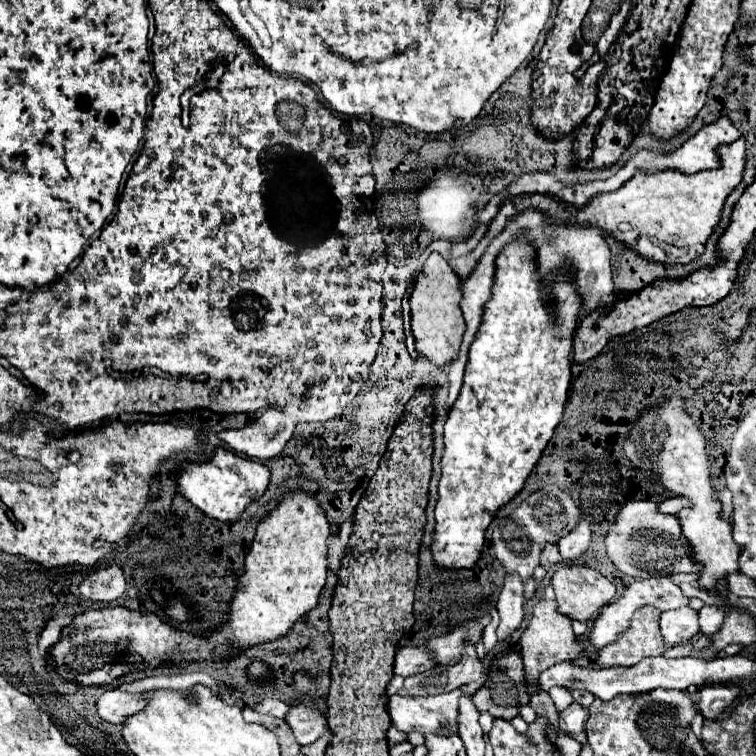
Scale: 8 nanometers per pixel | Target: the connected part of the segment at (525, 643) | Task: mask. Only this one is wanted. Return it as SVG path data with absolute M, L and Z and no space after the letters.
M541 600L533 608L533 618L531 618L529 628L521 634L521 658L523 658L523 666L525 666L525 676L535 676L537 672L543 672L545 668L549 668L557 662L575 660L575 658L583 658L583 656L587 656L587 654L571 628L571 620L559 612L555 602Z

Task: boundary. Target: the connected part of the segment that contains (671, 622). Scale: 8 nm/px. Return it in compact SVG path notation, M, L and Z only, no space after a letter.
M689 606L675 608L661 614L661 634L665 638L665 646L677 646L695 634L699 634L697 612Z

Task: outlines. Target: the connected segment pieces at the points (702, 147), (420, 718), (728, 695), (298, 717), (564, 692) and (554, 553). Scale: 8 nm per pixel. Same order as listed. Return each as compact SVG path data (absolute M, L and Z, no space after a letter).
M719 118L717 122L705 126L689 138L681 148L671 154L657 154L647 150L647 170L657 166L657 172L663 170L679 170L681 174L697 174L703 170L713 170L721 166L721 158L717 148L723 144L731 144L741 138L741 132L733 126L729 118Z
M485 674L475 680L475 682L467 682L461 688L447 692L447 694L439 694L439 696L425 696L425 698L411 698L411 696L391 696L389 698L389 714L393 724L401 730L401 732L421 732L421 734L429 734L429 732L457 732L457 722L459 722L459 698L461 696L473 696L481 686L485 684Z
M709 684L699 686L697 698L699 698L699 712L705 716L705 720L715 722L721 718L721 714L741 696L741 688L735 684Z
M291 706L291 710L287 712L287 722L293 728L293 734L297 736L299 744L311 744L325 732L329 732L327 718L317 706Z
M553 688L551 698L553 698L557 710L565 710L569 704L573 704L573 696L571 696L571 692L567 688Z
M547 544L547 548L545 548L543 554L541 554L541 566L547 570L547 574L551 574L553 568L555 568L557 564L561 564L561 562L563 562L563 560L561 560L561 556L559 556L557 546L555 546L555 544Z

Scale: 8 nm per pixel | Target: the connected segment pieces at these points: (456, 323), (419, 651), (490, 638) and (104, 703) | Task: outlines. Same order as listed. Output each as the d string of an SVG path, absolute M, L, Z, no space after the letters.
M447 264L437 268L435 276L431 276L431 278L427 278L425 272L419 274L411 300L409 300L411 328L413 328L417 350L437 368L443 368L457 358L459 344L461 344L463 332L465 332L465 320L461 316L459 302L461 302L461 280Z
M405 646L405 648L399 648L395 654L395 674L403 676L403 678L429 670L433 666L437 666L435 656L423 648Z
M491 610L491 624L485 628L483 632L483 646L485 646L485 652L489 654L495 644L497 644L497 636L495 636L495 630L497 630L497 624L499 624L499 616L497 616L497 610Z
M109 690L99 696L97 710L103 720L107 720L111 724L123 724L129 716L133 716L145 708L147 698L149 698L147 692L131 694L131 692L123 692L123 690Z

